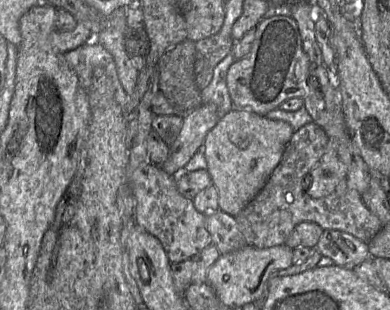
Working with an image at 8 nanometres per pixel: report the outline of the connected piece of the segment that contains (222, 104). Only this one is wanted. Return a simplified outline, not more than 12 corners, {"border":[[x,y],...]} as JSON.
{"border":[[230,52],[216,65],[203,103],[216,107],[218,119],[235,108],[227,72],[235,60]]}

